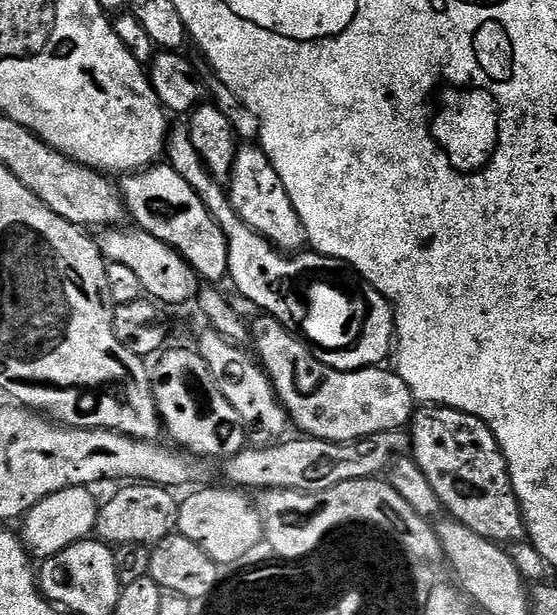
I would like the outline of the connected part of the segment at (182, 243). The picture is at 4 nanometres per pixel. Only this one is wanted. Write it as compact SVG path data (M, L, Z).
M153 165L143 171L134 171L123 176L118 190L124 200L129 216L141 231L158 237L170 245L186 260L201 280L216 285L228 274L228 242L226 233L214 221L210 209L202 205L202 197L190 189L190 184L173 167Z

